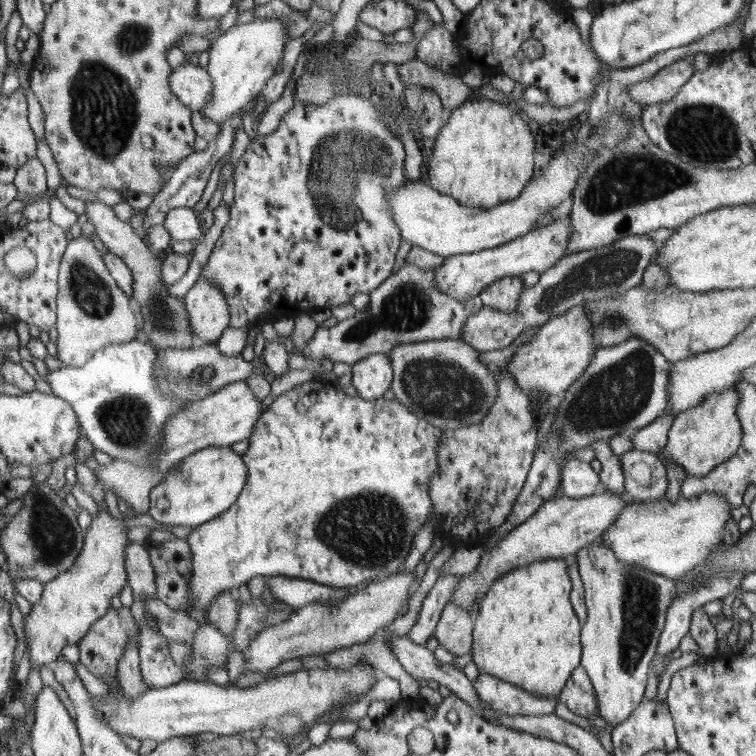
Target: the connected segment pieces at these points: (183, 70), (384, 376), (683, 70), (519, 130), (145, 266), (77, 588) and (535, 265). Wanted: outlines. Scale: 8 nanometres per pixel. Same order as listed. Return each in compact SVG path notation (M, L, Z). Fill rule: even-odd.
M191 63L172 68L168 77L170 89L185 105L199 111L212 99L212 76L207 70Z
M390 353L368 355L352 365L352 386L358 390L359 398L366 401L380 399L390 390L395 369L392 368Z
M686 54L652 78L628 85L628 96L642 106L670 101L680 87L692 77L690 74L696 72L693 70L694 55L696 54Z
M487 99L464 101L451 111L448 122L440 129L434 141L428 162L427 183L470 208L492 208L518 199L534 170L534 138L528 127L510 106Z
M101 201L85 203L85 212L88 221L94 222L96 236L102 240L107 250L119 256L132 272L134 280L132 298L140 306L140 328L148 335L150 341L158 349L192 348L198 345L197 338L188 329L190 320L188 320L183 300L178 301L170 297L167 292L169 287L166 287L161 280L161 264L163 264L163 261L159 259L158 254L152 254L149 244L144 244L143 237L138 230L134 229L129 223L118 219L112 207Z
M106 500L104 502L104 508L98 506L98 517L92 518L83 549L74 566L44 585L42 598L32 605L30 613L24 618L25 647L30 652L31 667L40 669L44 664L56 661L64 646L84 638L92 625L106 614L112 597L119 596L129 582L126 549L132 541L128 539L128 527L123 525L125 517L114 518L106 506Z
M566 214L544 228L530 230L520 239L514 239L499 247L446 257L444 263L435 270L435 286L445 296L466 301L479 297L488 288L489 283L494 283L502 277L519 276L530 271L538 271L541 275L546 270L554 268L566 256L570 231L570 214Z

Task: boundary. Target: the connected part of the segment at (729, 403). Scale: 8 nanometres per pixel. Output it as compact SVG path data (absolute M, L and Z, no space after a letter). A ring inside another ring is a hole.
M736 386L724 392L712 392L698 407L682 412L674 418L668 431L666 447L658 451L658 458L664 465L678 464L687 476L706 476L719 464L732 458L742 443L742 424L738 420L737 405L739 395Z

